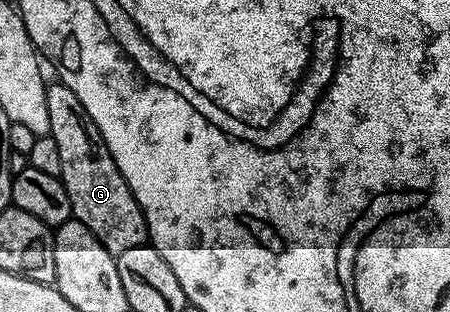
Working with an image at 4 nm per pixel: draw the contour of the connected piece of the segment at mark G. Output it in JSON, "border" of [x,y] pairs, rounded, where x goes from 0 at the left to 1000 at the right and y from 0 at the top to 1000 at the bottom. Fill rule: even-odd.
{"border":[[[116,260],[104,279],[109,333],[109,439],[127,449],[127,487],[136,487],[136,567],[140,599],[153,615],[153,654],[167,702],[233,792],[244,814],[260,817],[287,795],[329,785],[327,708],[216,397],[189,359],[180,321],[171,321],[162,282],[142,263]]]}

